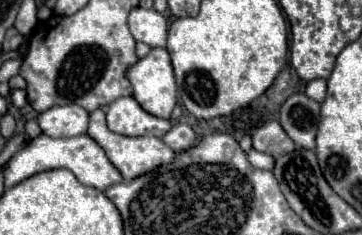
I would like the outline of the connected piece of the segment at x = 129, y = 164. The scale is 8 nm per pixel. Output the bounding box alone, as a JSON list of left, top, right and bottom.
[86,108,174,182]

